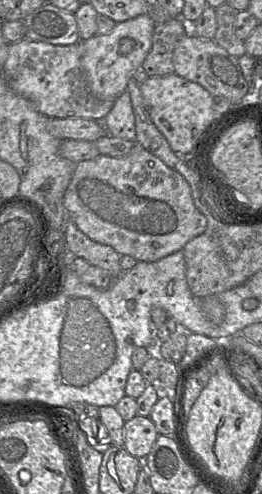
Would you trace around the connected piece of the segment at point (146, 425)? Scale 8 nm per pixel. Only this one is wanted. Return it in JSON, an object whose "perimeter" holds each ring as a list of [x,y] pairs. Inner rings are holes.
{"perimeter":[[[136,415],[124,424],[124,448],[138,459],[145,459],[159,436],[149,416]]]}

